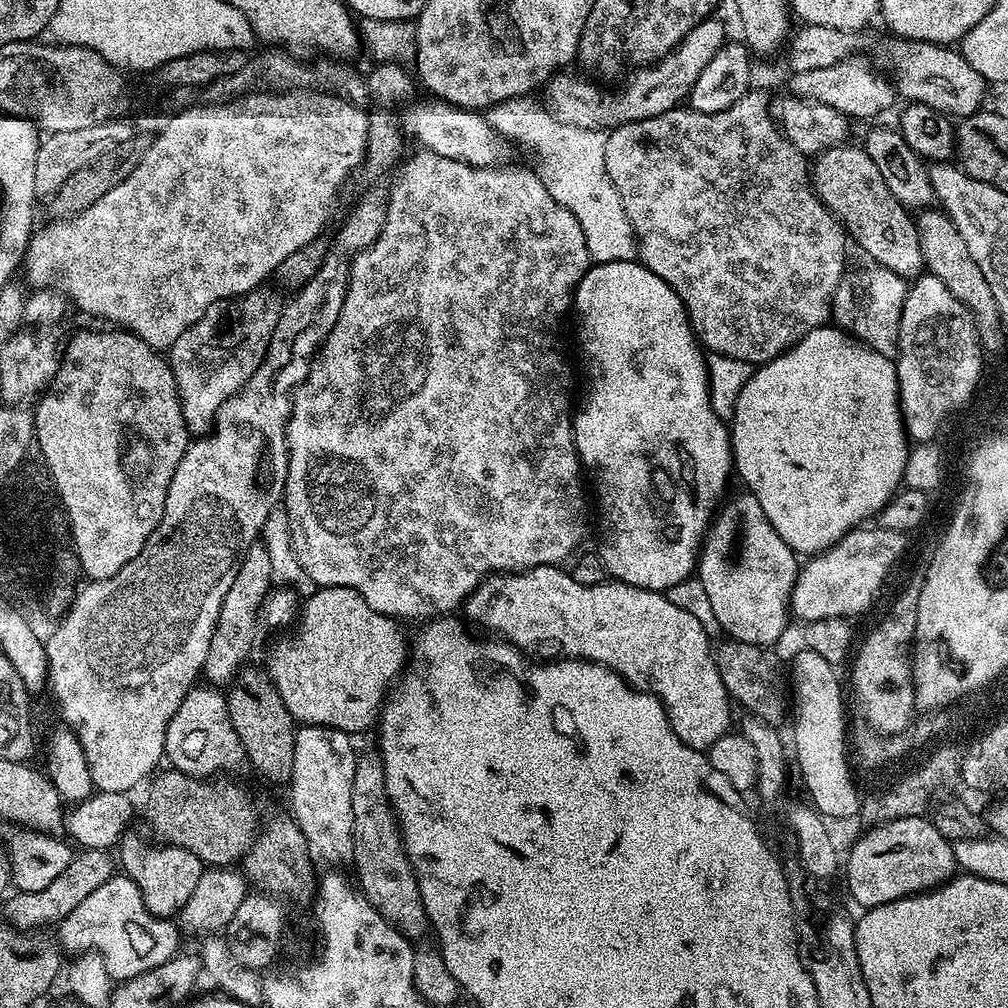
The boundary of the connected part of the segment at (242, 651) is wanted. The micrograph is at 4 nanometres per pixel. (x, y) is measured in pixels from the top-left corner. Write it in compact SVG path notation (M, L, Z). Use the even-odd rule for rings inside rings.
M263 542L251 544L240 557L240 565L234 574L234 582L230 582L230 590L226 590L226 598L222 598L222 610L218 610L218 622L214 626L214 638L210 638L210 652L206 654L203 679L212 686L228 686L235 681L237 672L245 667L248 655L252 652L252 643L256 640L256 620L261 619L261 605L273 587L274 577L270 562L270 551Z

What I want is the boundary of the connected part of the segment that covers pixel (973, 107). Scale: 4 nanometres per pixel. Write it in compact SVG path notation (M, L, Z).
M928 41L896 44L890 48L890 58L894 61L896 72L894 84L897 93L905 101L930 106L954 118L972 116L981 109L982 98L988 88L987 81L966 62L957 49Z

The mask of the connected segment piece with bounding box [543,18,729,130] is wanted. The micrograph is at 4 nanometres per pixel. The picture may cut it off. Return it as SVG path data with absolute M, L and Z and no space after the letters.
M717 18L703 20L695 24L682 38L682 42L663 60L655 64L640 66L631 73L632 77L621 88L613 92L603 92L596 84L591 84L584 76L575 76L572 70L560 70L547 81L543 89L543 99L549 112L570 126L582 126L597 130L611 130L629 124L635 120L654 118L658 114L666 114L671 108L681 105L688 96L688 91L698 80L698 74L706 68L706 62L718 54L718 50L729 39L724 24Z

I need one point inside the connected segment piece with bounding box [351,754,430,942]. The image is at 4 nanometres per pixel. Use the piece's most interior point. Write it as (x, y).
(386, 878)

